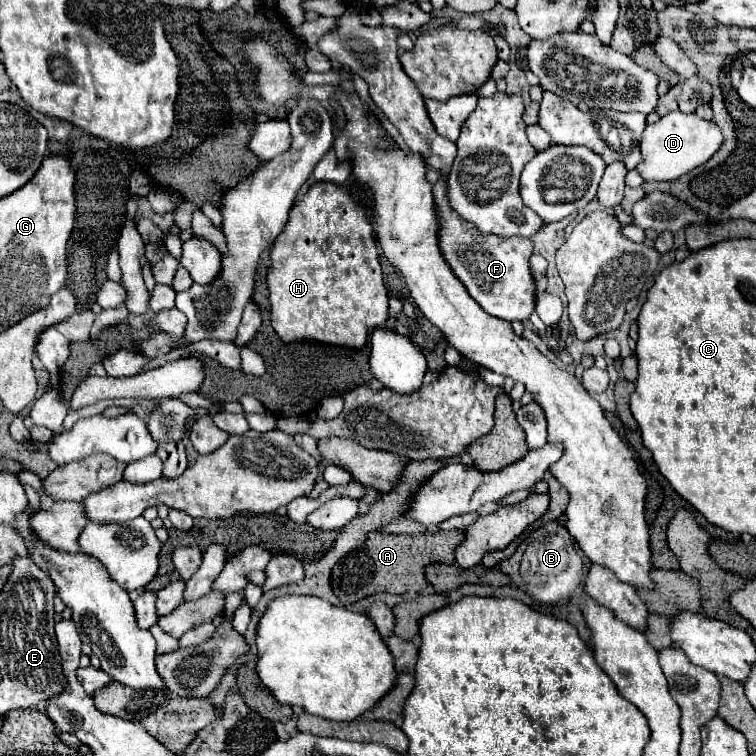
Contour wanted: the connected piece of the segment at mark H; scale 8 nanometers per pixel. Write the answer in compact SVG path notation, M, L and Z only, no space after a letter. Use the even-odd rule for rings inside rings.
M332 182L326 184L314 184L304 198L290 210L290 218L288 224L284 226L284 230L280 232L280 236L274 240L274 248L270 250L270 260L272 260L272 268L268 272L268 290L270 290L270 306L272 306L272 314L270 314L270 322L272 328L276 330L276 334L284 340L284 342L294 342L294 340L316 340L316 342L324 342L324 344L334 344L334 346L342 346L348 350L362 350L368 334L378 328L384 326L388 320L388 292L384 288L384 278L382 278L382 266L380 266L380 256L376 250L376 242L372 236L372 224L368 222L366 214L362 212L362 208L352 200L352 196L344 190L338 188Z

